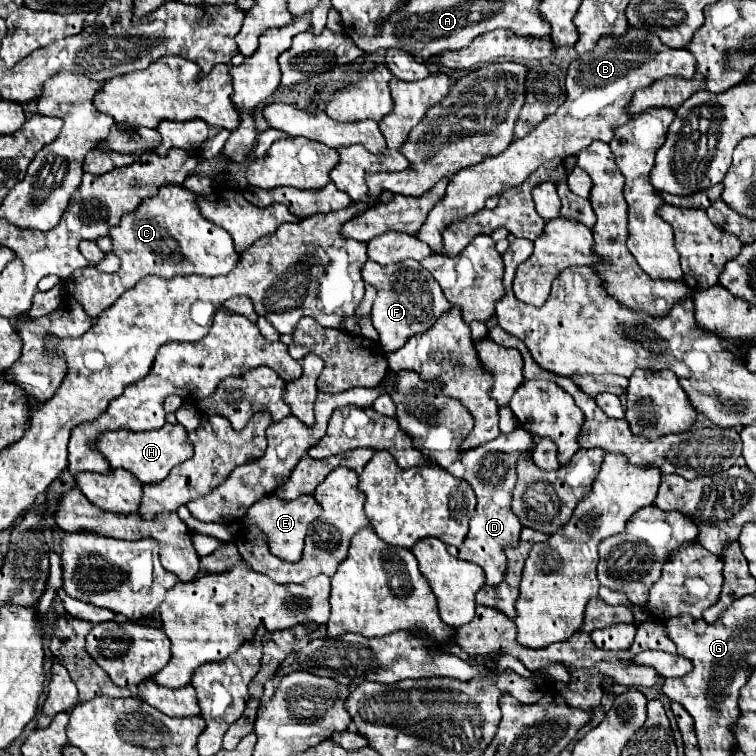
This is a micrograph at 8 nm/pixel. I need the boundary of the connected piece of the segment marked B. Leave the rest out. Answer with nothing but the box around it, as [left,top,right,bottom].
[416,28,696,254]

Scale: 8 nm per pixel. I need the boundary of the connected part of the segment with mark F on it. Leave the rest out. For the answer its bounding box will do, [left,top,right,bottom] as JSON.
[362,260,450,354]

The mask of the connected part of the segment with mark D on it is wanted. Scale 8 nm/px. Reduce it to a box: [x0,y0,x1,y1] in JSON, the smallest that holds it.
[448,428,534,586]

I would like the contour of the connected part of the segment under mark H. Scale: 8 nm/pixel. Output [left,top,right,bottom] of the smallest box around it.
[96,424,194,484]

